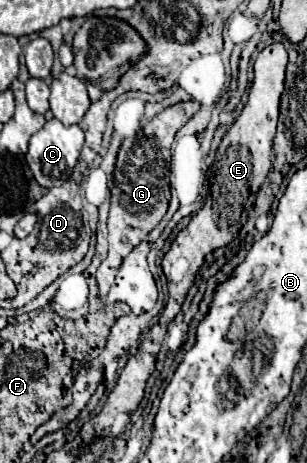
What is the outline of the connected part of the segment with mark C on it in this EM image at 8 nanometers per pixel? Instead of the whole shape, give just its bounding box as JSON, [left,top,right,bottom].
[26,119,84,187]

